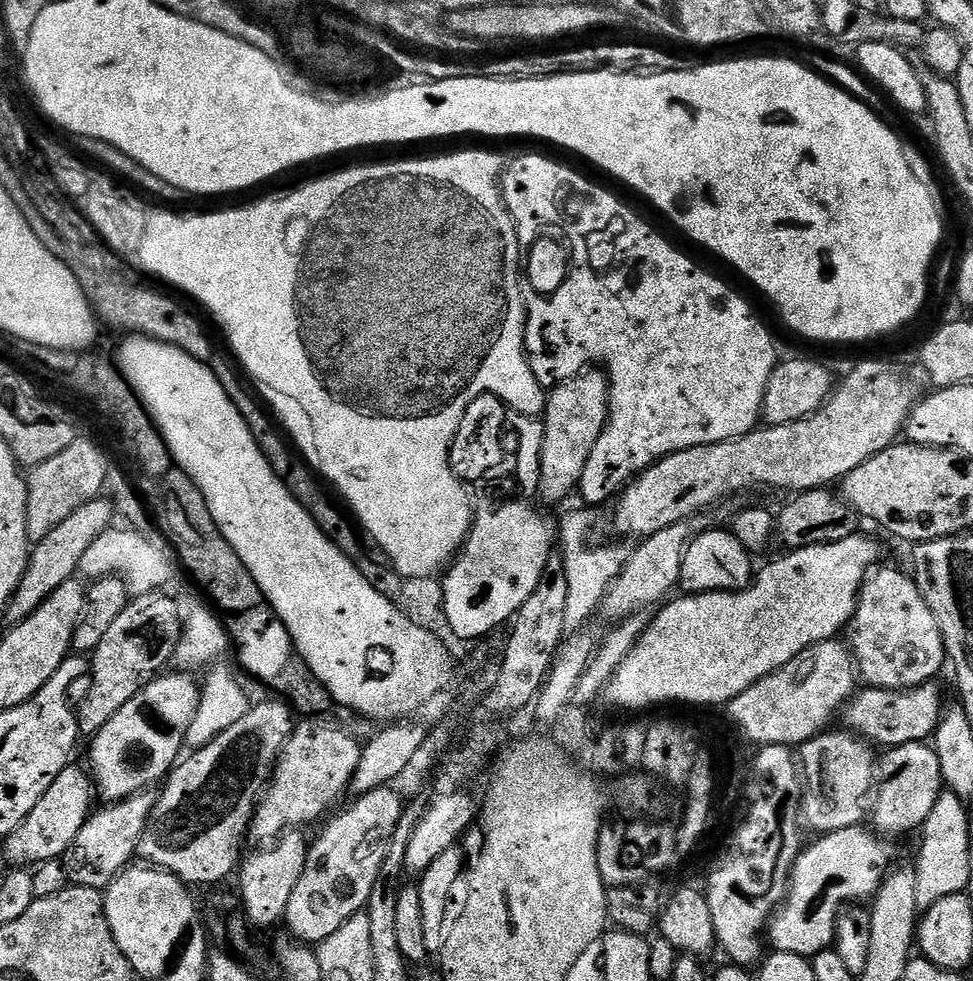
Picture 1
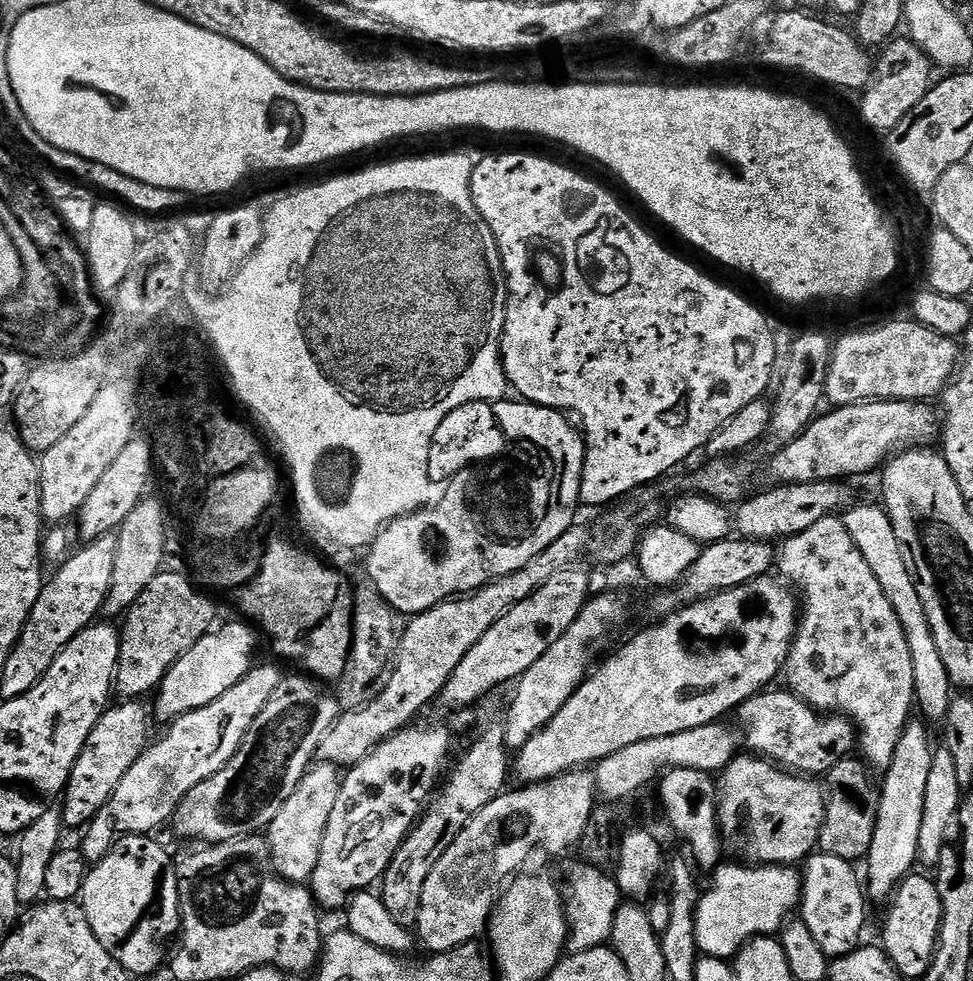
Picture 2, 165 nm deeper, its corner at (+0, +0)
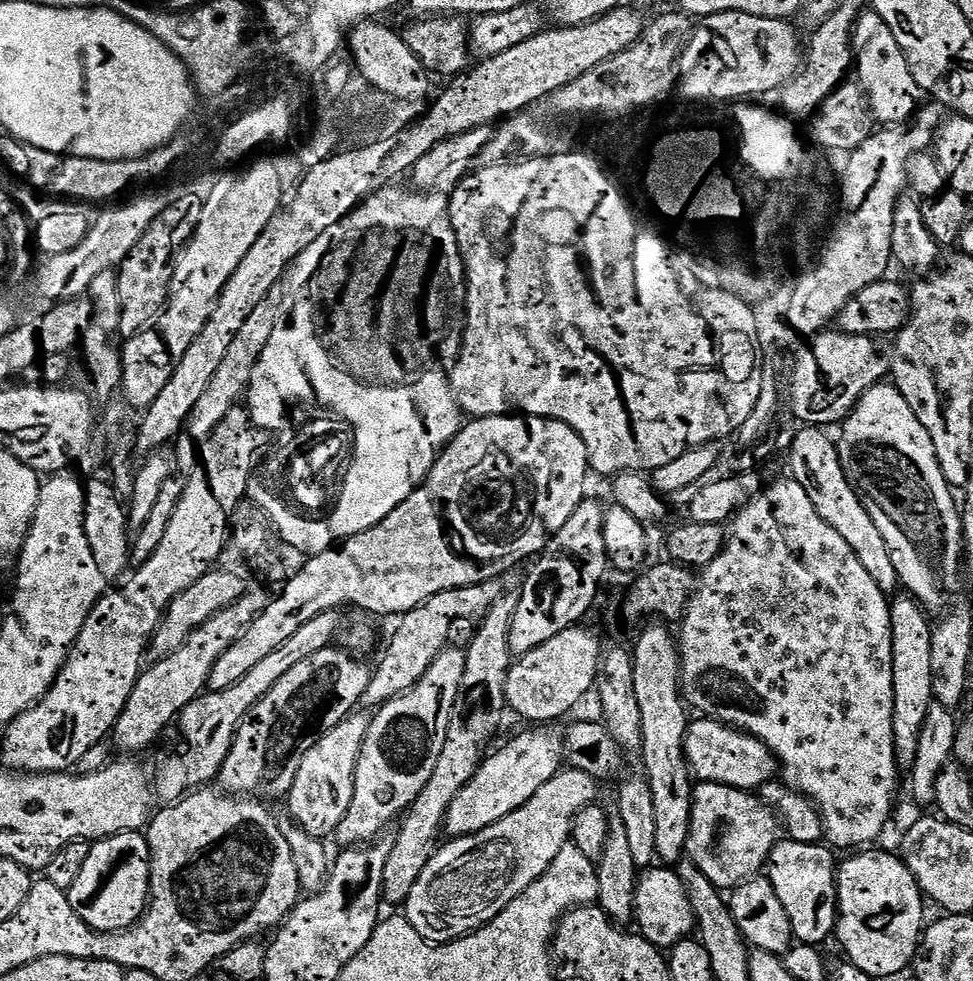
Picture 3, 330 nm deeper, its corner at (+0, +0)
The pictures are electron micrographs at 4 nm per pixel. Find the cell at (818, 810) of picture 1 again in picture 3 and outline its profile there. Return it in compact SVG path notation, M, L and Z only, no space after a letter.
M700 782L692 789L692 817L687 859L698 866L710 883L721 890L735 890L745 880L761 875L765 871L774 846L782 839L782 825L775 812L764 805L759 795L743 792L730 786Z

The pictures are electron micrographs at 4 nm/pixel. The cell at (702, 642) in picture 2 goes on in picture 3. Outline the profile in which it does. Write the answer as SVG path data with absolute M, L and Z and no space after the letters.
M536 726L533 729L533 732L524 732L509 744L502 745L493 756L492 753L485 755L474 778L470 778L458 798L450 802L450 810L444 819L449 837L481 832L486 826L506 818L506 814L514 814L514 810L526 806L526 802L530 802L530 798L534 798L534 794L538 794L538 790L561 771L566 760L563 739L557 733L555 736L551 727Z

